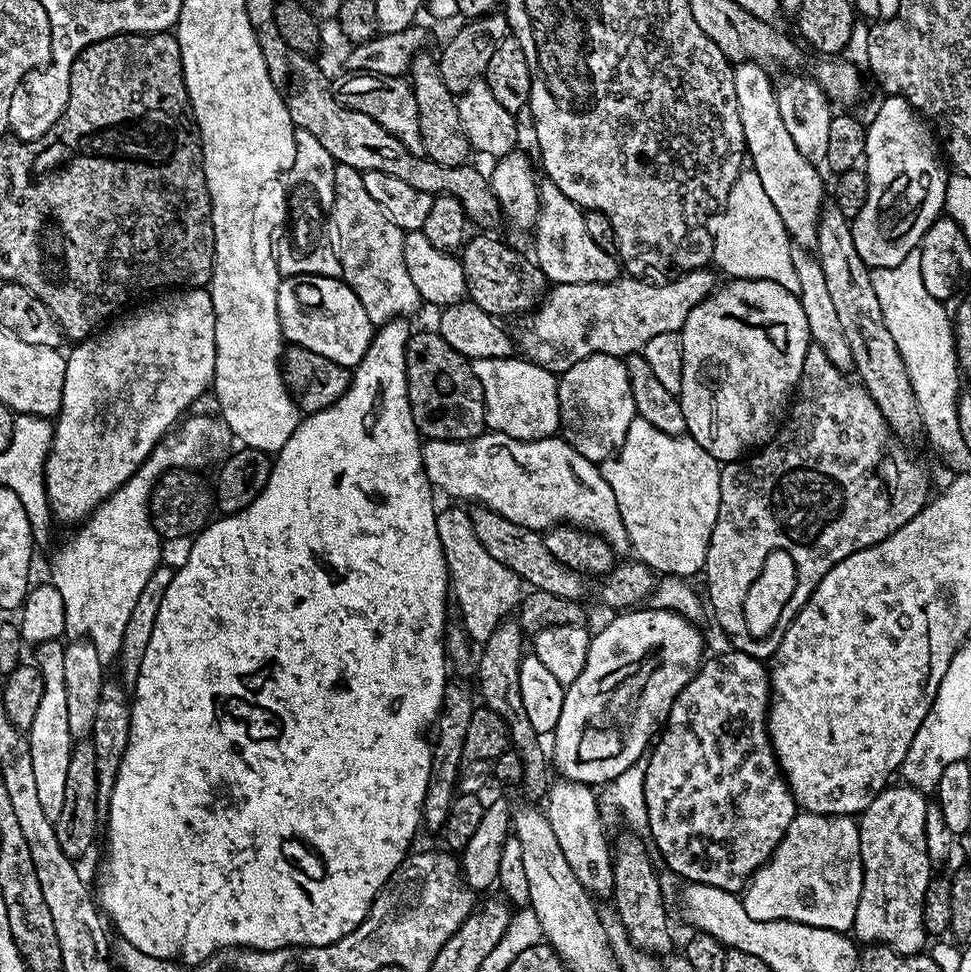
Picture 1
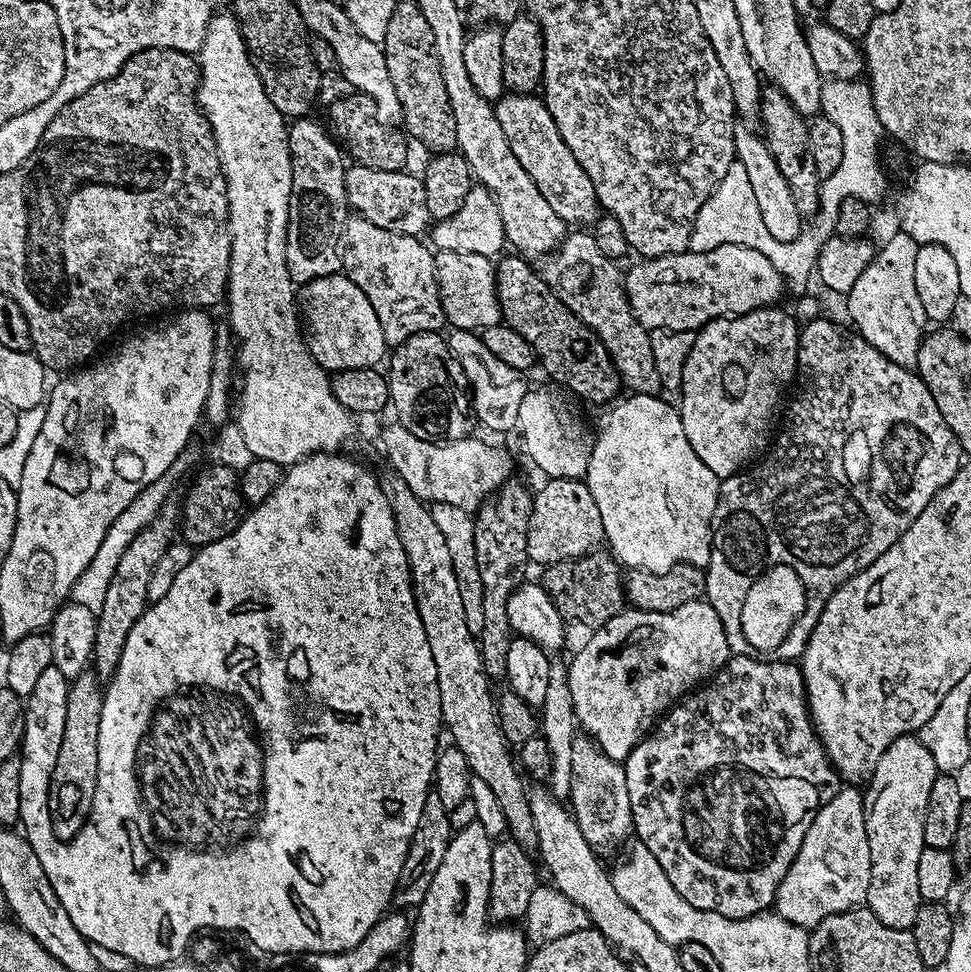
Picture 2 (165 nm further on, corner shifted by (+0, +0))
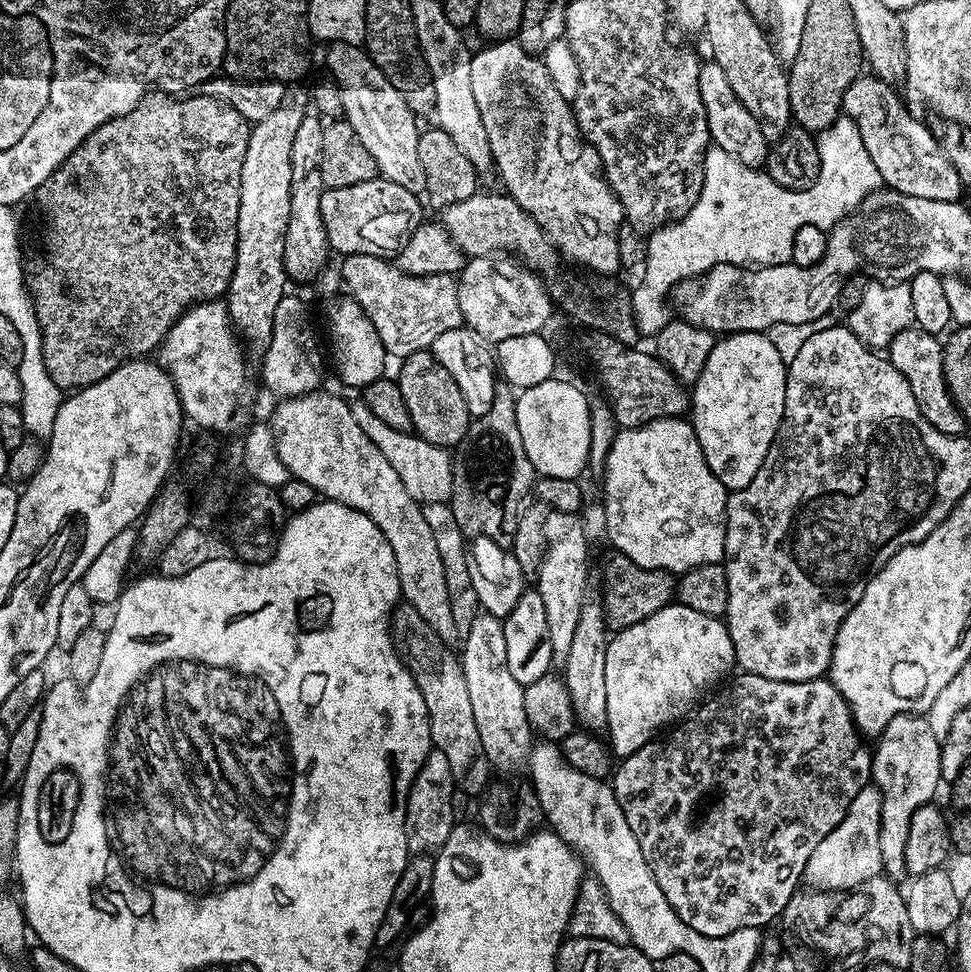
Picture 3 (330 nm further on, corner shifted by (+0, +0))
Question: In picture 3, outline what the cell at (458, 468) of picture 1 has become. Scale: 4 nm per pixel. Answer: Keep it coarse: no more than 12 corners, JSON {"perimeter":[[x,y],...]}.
{"perimeter":[[362,402],[358,426],[421,505],[452,498],[452,456],[386,426]]}

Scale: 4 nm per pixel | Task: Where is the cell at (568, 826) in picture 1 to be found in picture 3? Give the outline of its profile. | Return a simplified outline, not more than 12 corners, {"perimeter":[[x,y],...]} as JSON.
{"perimeter":[[554,512],[534,591],[553,661],[570,654],[588,588],[581,517]]}

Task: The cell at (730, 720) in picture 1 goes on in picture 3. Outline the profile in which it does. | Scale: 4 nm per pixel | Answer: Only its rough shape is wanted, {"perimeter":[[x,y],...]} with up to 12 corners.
{"perimeter":[[741,671],[614,772],[678,918],[783,917],[869,787],[831,680]]}

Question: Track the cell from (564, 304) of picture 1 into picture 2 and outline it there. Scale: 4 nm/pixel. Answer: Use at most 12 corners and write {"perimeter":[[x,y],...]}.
{"perimeter":[[750,246],[641,259],[624,276],[646,329],[696,332],[775,305]]}

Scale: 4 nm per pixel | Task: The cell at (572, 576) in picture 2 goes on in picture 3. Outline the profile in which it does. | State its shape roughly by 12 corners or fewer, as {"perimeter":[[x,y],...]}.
{"perimeter":[[618,551],[604,564],[604,620],[634,626],[673,603],[673,573]]}

